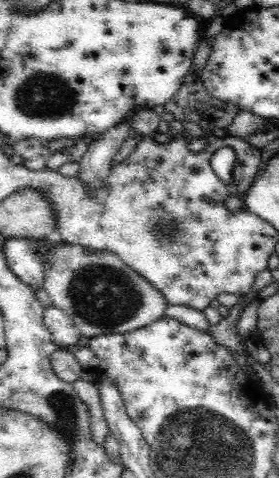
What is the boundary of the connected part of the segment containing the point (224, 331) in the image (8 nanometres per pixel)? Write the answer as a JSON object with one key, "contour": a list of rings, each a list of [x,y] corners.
{"contour":[[[247,295],[238,296],[237,303],[230,309],[230,313],[227,317],[217,323],[217,325],[211,325],[211,331],[207,331],[207,334],[211,334],[211,338],[215,338],[215,341],[220,345],[226,347],[229,351],[236,350],[244,355],[244,348],[240,344],[241,335],[237,333],[235,329],[235,322],[241,317],[243,310],[250,304],[247,300]]]}

